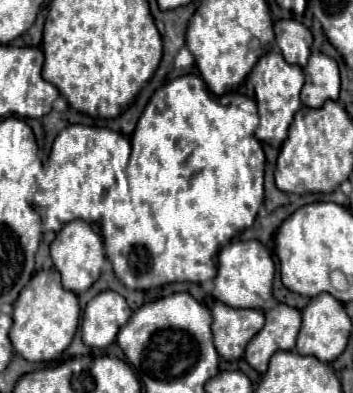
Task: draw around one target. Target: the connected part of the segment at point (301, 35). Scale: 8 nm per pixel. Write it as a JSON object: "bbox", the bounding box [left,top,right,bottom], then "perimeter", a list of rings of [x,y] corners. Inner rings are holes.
{"bbox":[275,19,313,67],"perimeter":[[[283,19],[275,23],[275,39],[283,59],[291,65],[305,67],[309,59],[309,49],[313,43],[311,31],[293,19]]]}

